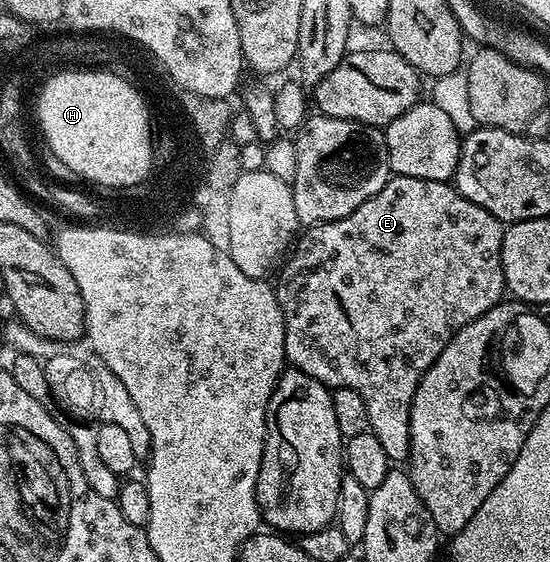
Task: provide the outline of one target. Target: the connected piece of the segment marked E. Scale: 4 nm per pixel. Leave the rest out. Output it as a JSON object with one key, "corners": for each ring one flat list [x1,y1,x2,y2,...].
{"corners":[[393,175,387,181,387,185,383,185,383,189,375,193,375,197,363,201,363,205,359,205,355,213,330,223,310,226,306,231,309,232,296,240,291,254,280,268,281,276,278,277,277,283,275,282,277,300,285,318,285,357,288,366,307,373,307,377,315,377,315,381,324,383,330,389,335,387,355,389,355,393,363,397,363,405,367,405,369,430,375,437,379,437,379,445,383,445,383,453,387,453,390,464,404,464,408,460,411,449,411,405,423,373,427,373,427,369,435,365,439,353,443,353,443,349,460,327,475,321,475,317,487,313,487,309,502,302,506,294,501,264,501,246,505,227,494,215,487,213,487,209,475,205,475,201,467,201,467,197,458,193,452,182,427,181,423,177]]}

